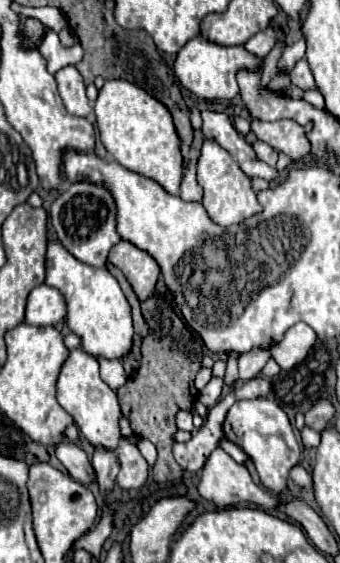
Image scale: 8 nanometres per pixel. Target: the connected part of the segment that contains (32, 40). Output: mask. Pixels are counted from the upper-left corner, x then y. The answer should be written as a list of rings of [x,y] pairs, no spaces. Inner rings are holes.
[[[24,18],[22,20],[22,34],[24,34],[24,46],[36,48],[44,36],[44,24],[34,18]]]

